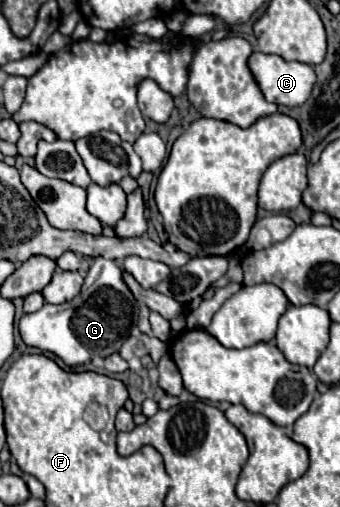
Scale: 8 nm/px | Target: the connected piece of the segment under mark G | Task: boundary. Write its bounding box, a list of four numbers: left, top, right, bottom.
[19,258,133,366]

